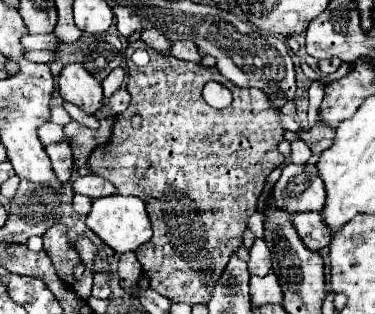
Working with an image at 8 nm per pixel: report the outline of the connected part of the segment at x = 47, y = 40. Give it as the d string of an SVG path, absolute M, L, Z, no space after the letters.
M53 32L51 34L27 34L23 36L21 42L25 44L27 50L57 50L59 46L59 40Z

